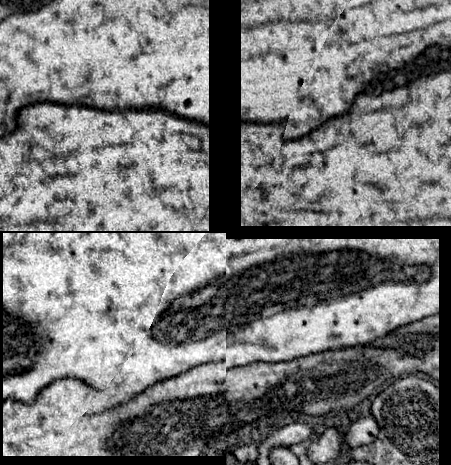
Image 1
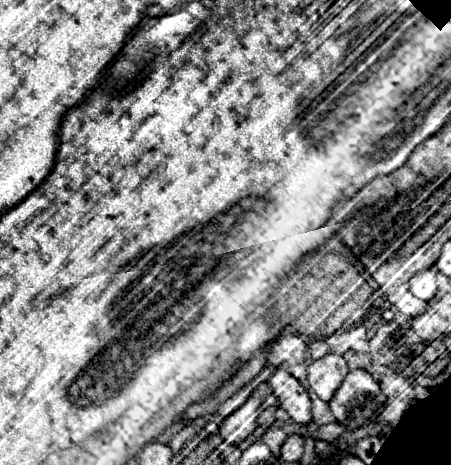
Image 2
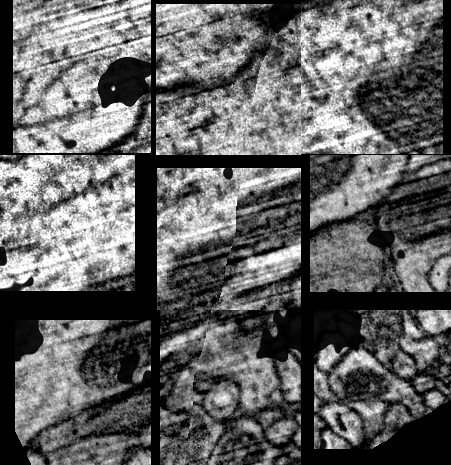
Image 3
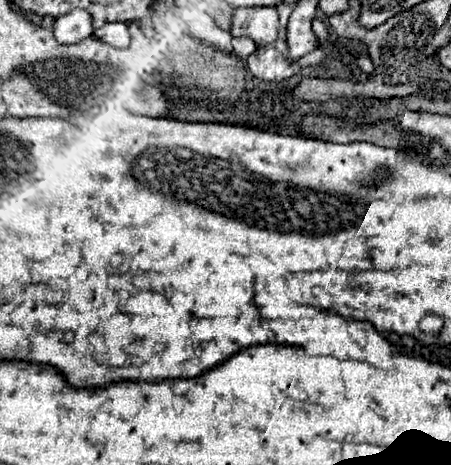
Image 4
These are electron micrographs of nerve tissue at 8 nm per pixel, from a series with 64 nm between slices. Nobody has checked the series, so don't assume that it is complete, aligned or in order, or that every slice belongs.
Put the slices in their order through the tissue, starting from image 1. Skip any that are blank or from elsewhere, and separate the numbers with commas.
1, 4, 2, 3

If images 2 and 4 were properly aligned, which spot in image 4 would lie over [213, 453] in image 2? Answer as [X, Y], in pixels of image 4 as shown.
[392, 51]

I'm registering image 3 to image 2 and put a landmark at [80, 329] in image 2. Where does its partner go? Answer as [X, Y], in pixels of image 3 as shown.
[74, 277]

